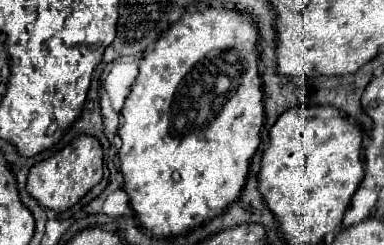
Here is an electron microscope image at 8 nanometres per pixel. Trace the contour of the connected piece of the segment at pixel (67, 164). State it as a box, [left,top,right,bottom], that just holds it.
[27,134,103,212]

